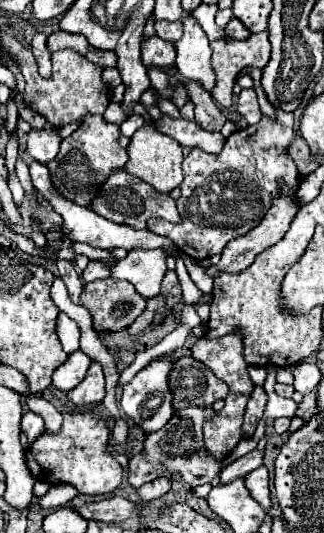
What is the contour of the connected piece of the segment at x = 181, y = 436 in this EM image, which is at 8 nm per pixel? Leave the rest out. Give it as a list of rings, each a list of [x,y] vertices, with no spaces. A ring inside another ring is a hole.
[[[190,406],[190,408],[184,408],[184,410],[178,410],[164,428],[148,434],[146,440],[144,440],[142,452],[130,458],[130,462],[128,462],[128,482],[134,488],[140,488],[142,484],[156,480],[158,476],[164,476],[166,472],[182,478],[182,482],[186,482],[190,488],[212,482],[220,474],[220,470],[224,468],[224,458],[214,458],[204,448],[202,426],[214,414],[216,414],[214,408]]]

